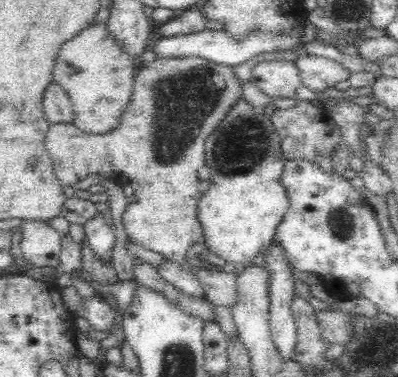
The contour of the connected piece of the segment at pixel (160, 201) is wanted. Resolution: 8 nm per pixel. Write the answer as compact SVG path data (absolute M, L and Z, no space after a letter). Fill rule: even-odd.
M158 55L156 56L156 60L148 62L148 64L140 67L138 70L134 82L135 92L131 102L125 107L125 112L122 117L123 124L118 131L113 131L110 135L105 136L86 135L84 132L80 132L80 130L76 129L71 123L49 124L45 139L45 148L52 159L53 171L56 173L62 186L74 186L79 179L88 176L88 174L100 172L111 173L113 181L130 184L134 190L134 196L137 197L137 201L128 205L122 218L122 223L129 240L143 246L146 250L153 250L154 252L160 253L167 260L185 262L185 255L187 254L186 251L188 247L196 244L196 242L204 242L204 227L202 227L202 223L200 223L200 219L198 219L198 206L203 195L202 192L198 191L198 182L200 179L198 178L197 172L198 169L205 164L205 141L208 139L208 136L216 130L218 124L222 122L222 119L226 116L226 112L234 106L234 102L243 98L241 83L232 66L215 64L200 58L200 56Z

